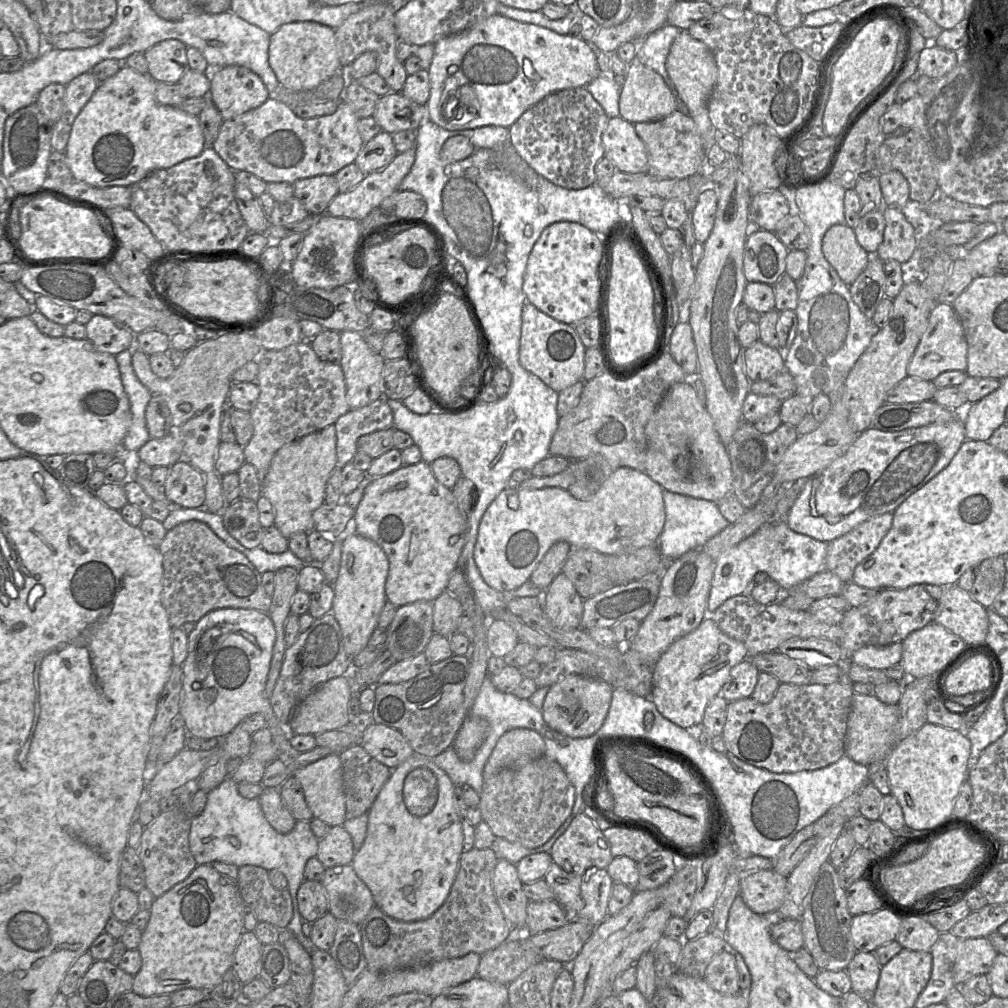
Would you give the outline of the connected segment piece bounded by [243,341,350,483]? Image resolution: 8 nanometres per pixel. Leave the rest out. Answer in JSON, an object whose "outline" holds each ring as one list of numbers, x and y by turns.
{"outline":[[310,341,280,350,263,350,257,361,259,373,256,383,260,395,250,411,253,436,243,449,246,462,255,467,262,483,274,455,282,446,334,425,350,407,340,364,321,360,312,349]]}

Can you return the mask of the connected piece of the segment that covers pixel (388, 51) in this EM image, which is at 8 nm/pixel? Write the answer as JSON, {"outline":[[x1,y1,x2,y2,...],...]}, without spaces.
{"outline":[[373,2,349,16,335,29,338,55,342,68,348,68,354,60,365,52,375,52,378,57,376,72,390,86,392,92,401,92,408,74,404,63,397,57,399,37,395,28,395,6,389,2]]}

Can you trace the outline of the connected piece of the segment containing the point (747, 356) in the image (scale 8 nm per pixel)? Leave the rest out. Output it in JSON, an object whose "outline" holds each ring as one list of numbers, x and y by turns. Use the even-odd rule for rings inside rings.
{"outline":[[757,340,744,350,744,370,751,382,766,380,785,369,781,349]]}

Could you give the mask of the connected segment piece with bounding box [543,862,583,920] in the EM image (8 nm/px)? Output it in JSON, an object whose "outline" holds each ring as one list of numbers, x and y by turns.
{"outline":[[552,862,543,879,552,890,554,900,564,908,570,920,577,919,577,914,583,908,581,876,567,873]]}

